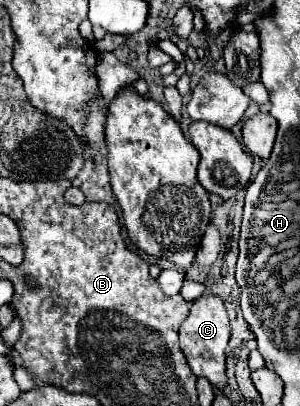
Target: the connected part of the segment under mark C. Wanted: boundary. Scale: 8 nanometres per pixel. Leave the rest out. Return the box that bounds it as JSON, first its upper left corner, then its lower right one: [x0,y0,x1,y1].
[180,295,230,389]

